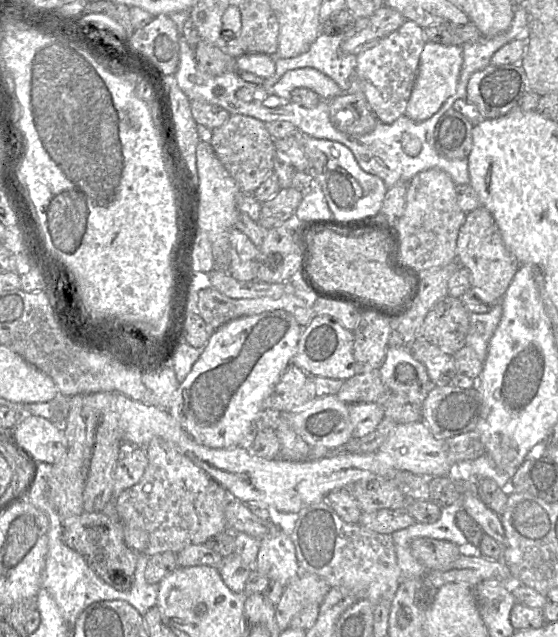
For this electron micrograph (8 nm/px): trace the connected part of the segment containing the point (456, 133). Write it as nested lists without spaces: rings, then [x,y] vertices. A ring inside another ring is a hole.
[[[449,109],[438,121],[434,131],[436,152],[451,160],[468,158],[471,153],[473,124],[454,109]]]

